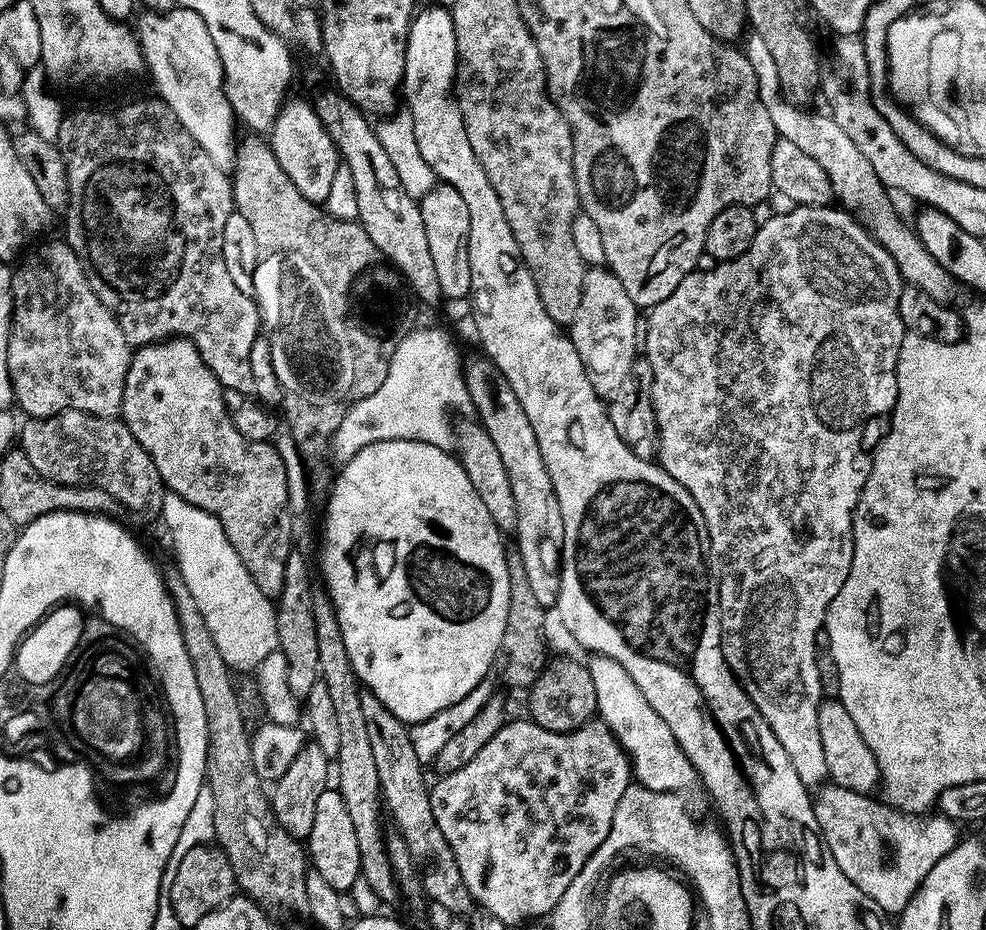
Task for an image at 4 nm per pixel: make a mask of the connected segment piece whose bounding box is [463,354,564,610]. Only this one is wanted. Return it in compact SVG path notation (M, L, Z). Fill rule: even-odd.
M477 354L473 360L465 359L464 381L468 391L468 403L471 411L476 411L475 419L481 428L490 434L490 442L498 449L498 455L506 466L506 475L510 477L510 490L514 493L514 510L516 511L516 527L514 529L514 546L522 554L522 566L526 570L526 578L538 602L548 610L553 607L560 593L560 547L564 541L562 534L562 510L558 510L558 494L554 494L554 482L550 482L550 470L546 470L546 462L542 462L542 450L538 450L538 438L534 435L534 426L530 426L530 418L526 418L526 410L522 410L522 402L518 402L518 394L510 390L510 382L483 355Z

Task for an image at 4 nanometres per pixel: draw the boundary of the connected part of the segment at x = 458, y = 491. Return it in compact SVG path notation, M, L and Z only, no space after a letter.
M383 440L358 450L358 454L343 461L342 467L344 469L340 473L335 473L332 490L323 509L324 541L320 544L320 572L324 575L322 583L334 602L338 626L342 626L342 638L346 641L346 654L350 654L356 679L367 691L376 695L378 702L382 702L390 714L409 726L420 724L438 714L438 710L446 710L446 706L454 706L454 702L466 698L466 694L470 694L478 682L489 679L493 671L498 646L506 630L506 614L510 610L510 574L504 553L505 537L494 518L490 518L482 498L478 498L470 478L466 478L466 470L451 451L417 440Z

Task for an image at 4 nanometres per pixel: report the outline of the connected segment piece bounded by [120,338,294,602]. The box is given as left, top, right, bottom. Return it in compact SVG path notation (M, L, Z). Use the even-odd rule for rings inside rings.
M173 338L162 340L159 344L145 344L133 351L120 416L130 434L138 438L142 450L150 454L154 466L158 466L165 489L178 494L192 506L198 506L198 510L214 514L214 518L222 522L222 530L226 530L230 546L238 550L238 558L242 558L242 566L250 570L250 578L258 582L258 590L276 602L282 594L288 556L294 550L294 521L288 508L286 466L275 443L245 440L235 428L224 401L224 391L219 378L210 370L210 366L206 366L190 341Z

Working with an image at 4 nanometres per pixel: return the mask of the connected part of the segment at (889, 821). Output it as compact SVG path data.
M831 782L825 783L817 792L820 793L815 793L812 809L818 818L824 844L830 854L834 854L834 862L838 862L838 870L842 870L842 874L846 874L846 878L850 878L850 882L854 882L858 890L866 894L866 898L874 898L874 902L878 902L878 906L882 906L882 910L889 914L904 911L904 907L912 901L912 895L920 889L926 874L930 874L932 867L943 856L950 854L958 842L958 824L945 815L934 814L925 818L920 814L901 812L883 799L872 800L876 798L863 792L846 790Z

